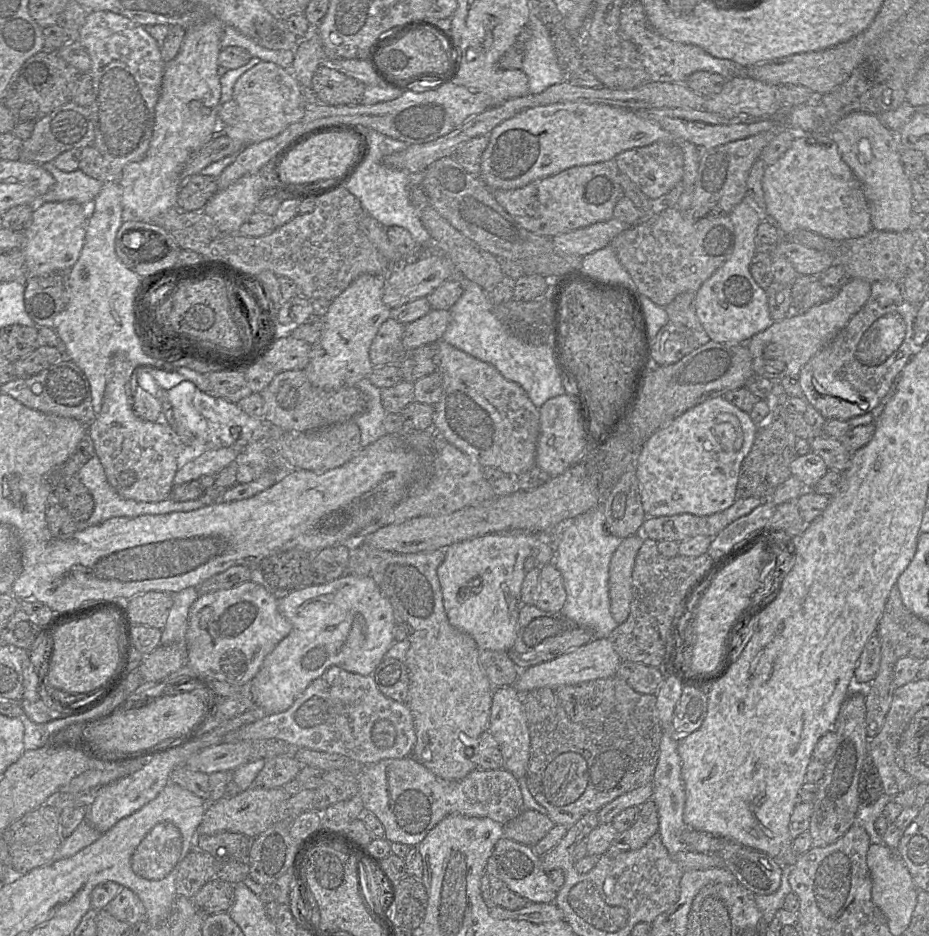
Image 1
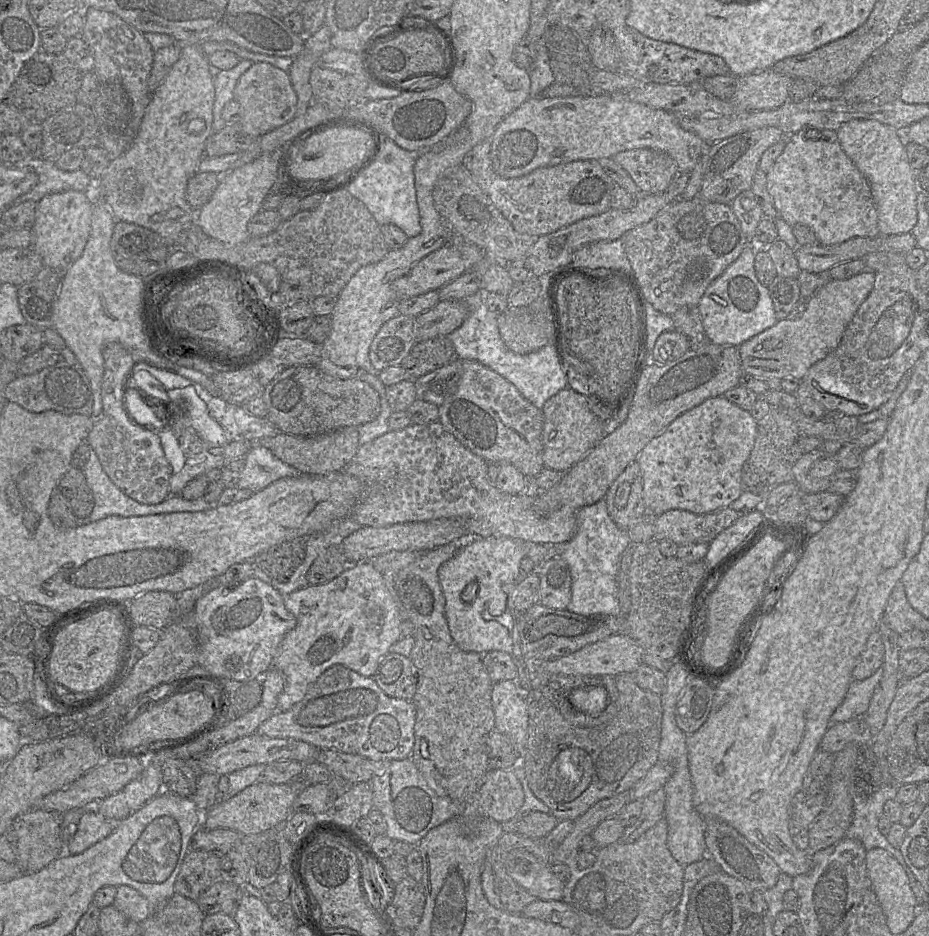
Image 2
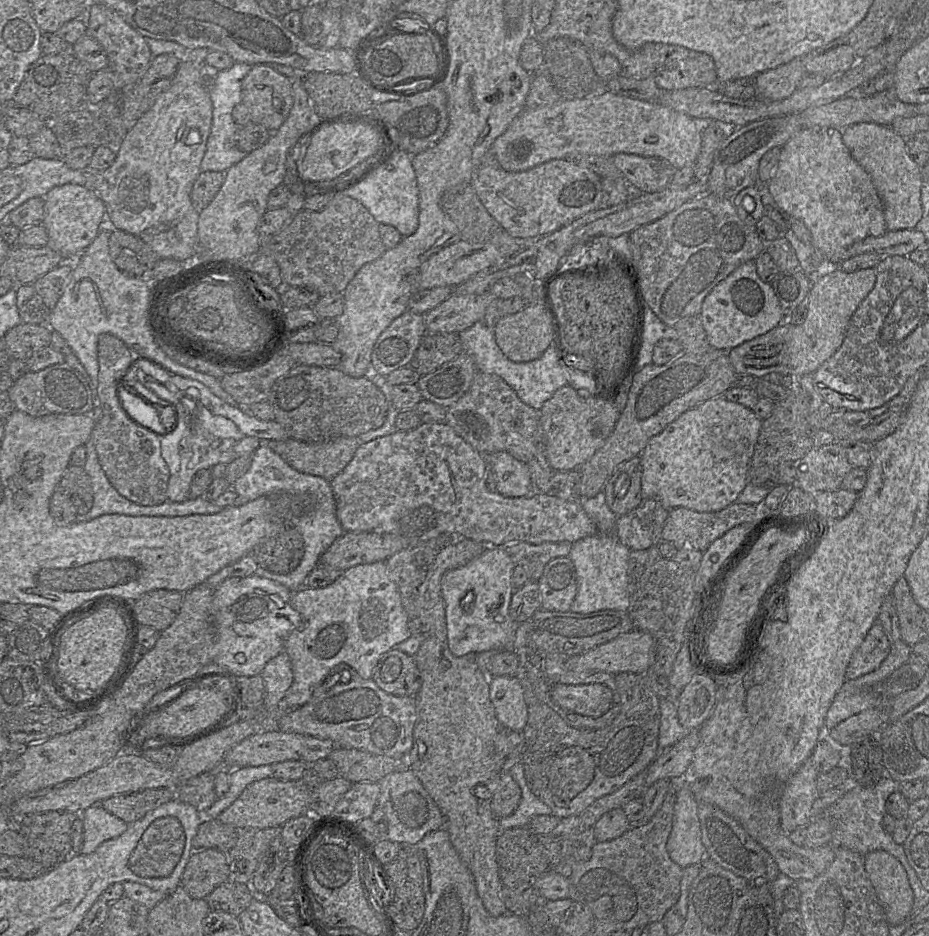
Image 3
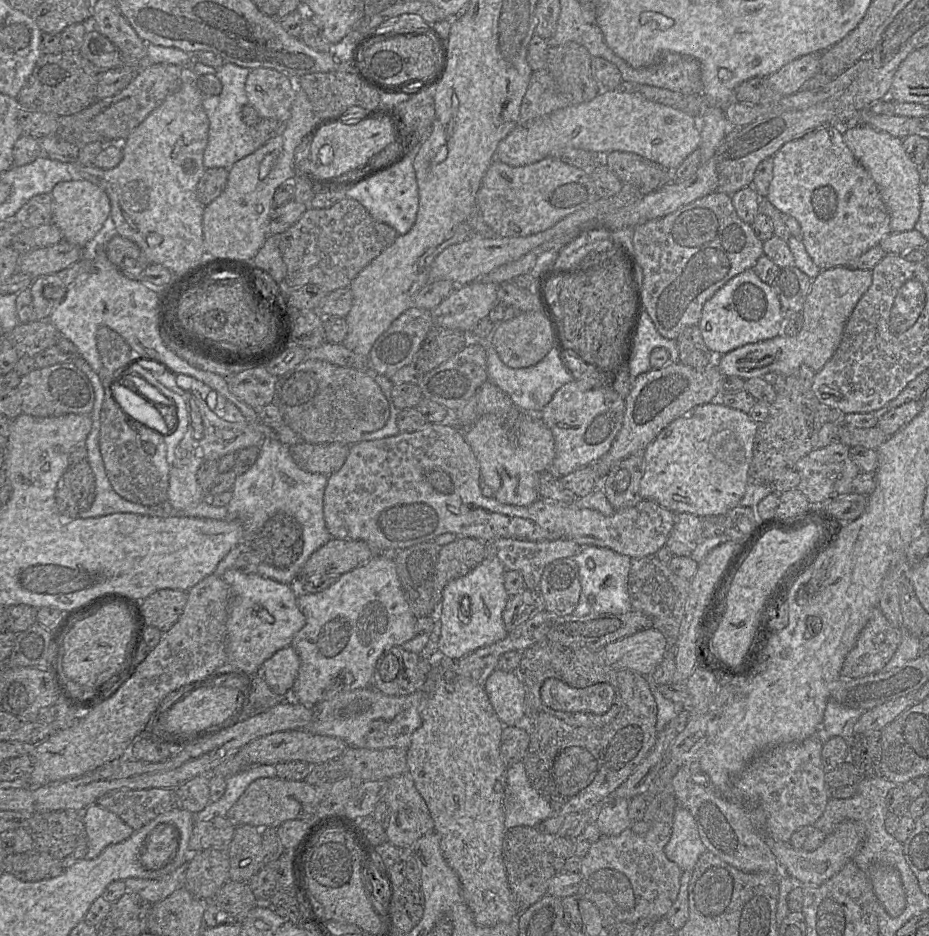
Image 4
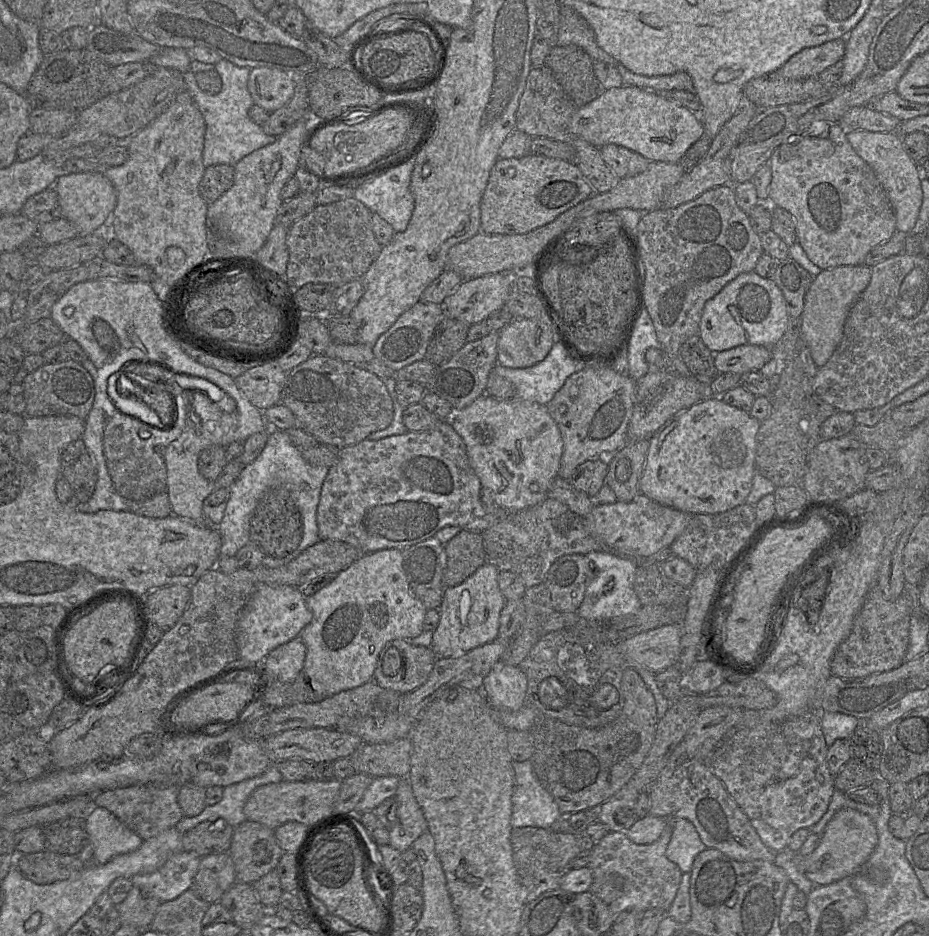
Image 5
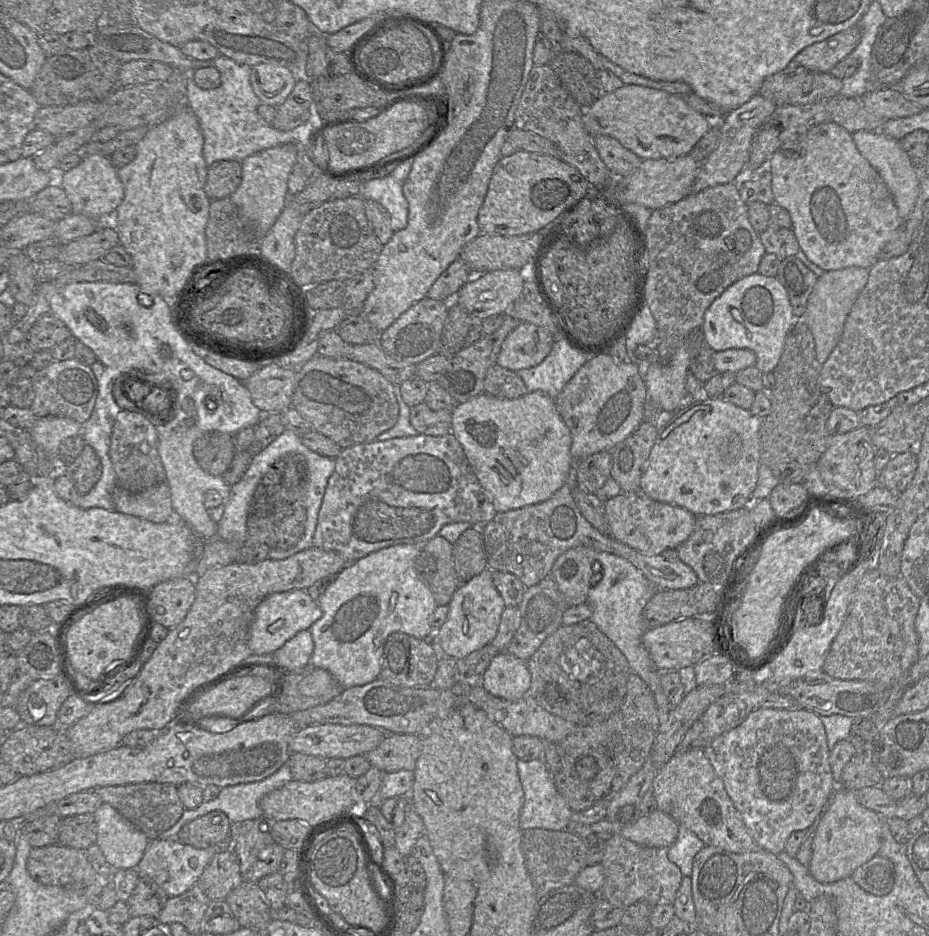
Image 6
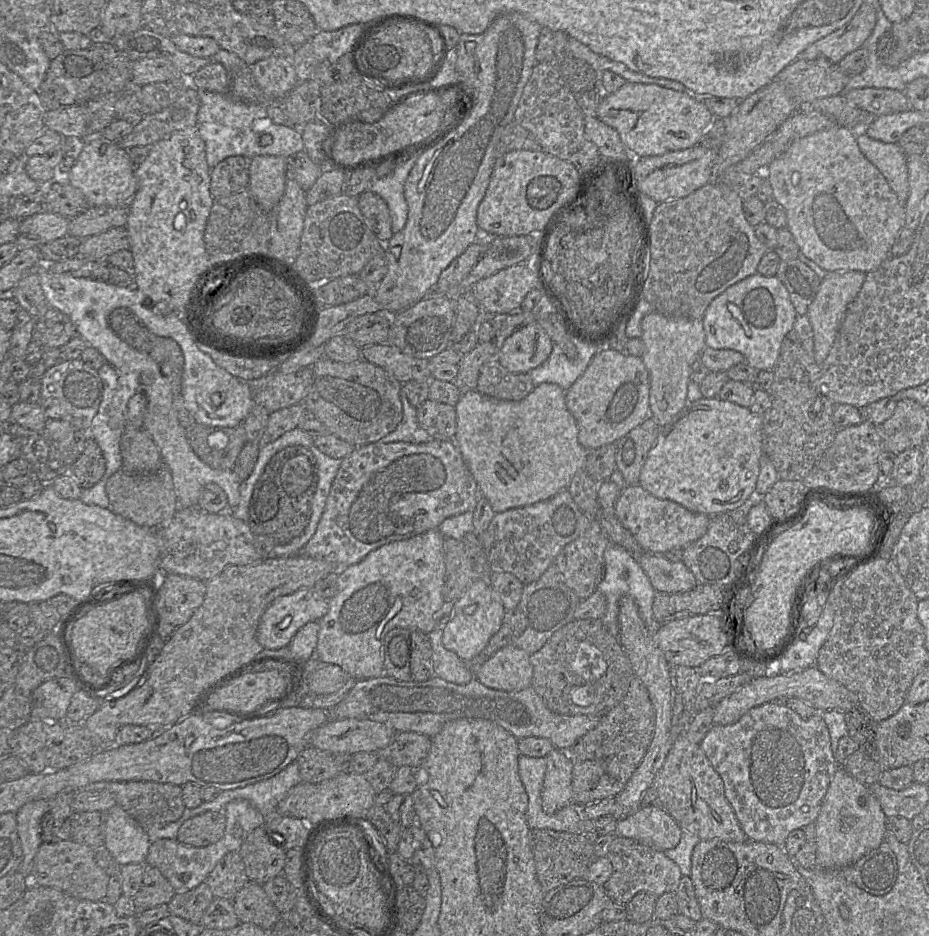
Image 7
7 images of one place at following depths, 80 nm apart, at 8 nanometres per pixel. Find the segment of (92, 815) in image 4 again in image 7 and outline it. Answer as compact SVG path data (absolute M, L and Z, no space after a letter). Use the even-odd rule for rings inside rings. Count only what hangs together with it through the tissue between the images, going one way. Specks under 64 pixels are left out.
M120 806L104 813L105 839L103 846L120 865L145 863L150 840L147 831Z

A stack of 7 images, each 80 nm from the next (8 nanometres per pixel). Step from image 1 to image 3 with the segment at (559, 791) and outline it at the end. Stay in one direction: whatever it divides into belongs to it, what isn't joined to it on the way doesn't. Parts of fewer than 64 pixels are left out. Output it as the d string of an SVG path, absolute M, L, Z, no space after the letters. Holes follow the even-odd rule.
M622 672L615 675L615 682L618 693L621 697L621 708L619 714L612 723L599 730L580 730L569 726L561 716L552 710L547 704L541 702L536 696L536 703L528 707L528 719L523 729L524 751L522 754L522 764L524 775L531 792L544 802L552 810L552 815L559 819L569 816L580 816L593 802L599 798L611 794L621 788L626 782L631 780L640 772L646 770L659 754L659 726L660 726L660 704L659 697L646 684L644 674L636 674L631 672Z

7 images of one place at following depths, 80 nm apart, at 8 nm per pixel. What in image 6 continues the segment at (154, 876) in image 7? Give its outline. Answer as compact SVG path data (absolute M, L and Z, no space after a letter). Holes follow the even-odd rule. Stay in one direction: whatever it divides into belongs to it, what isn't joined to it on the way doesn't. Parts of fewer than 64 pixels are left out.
M140 877L126 901L131 917L157 917L169 896L150 878Z

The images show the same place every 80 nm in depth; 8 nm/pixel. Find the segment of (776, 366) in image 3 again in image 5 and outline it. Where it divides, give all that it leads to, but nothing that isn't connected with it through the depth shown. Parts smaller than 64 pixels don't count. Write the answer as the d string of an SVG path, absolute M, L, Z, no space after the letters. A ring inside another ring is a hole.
M838 266L822 270L808 290L801 314L801 340L809 347L818 368L823 367L839 346L849 312L871 280L871 267ZM740 345L715 353L715 367L717 373L733 372L742 375L760 371L771 357L771 349L765 346Z

